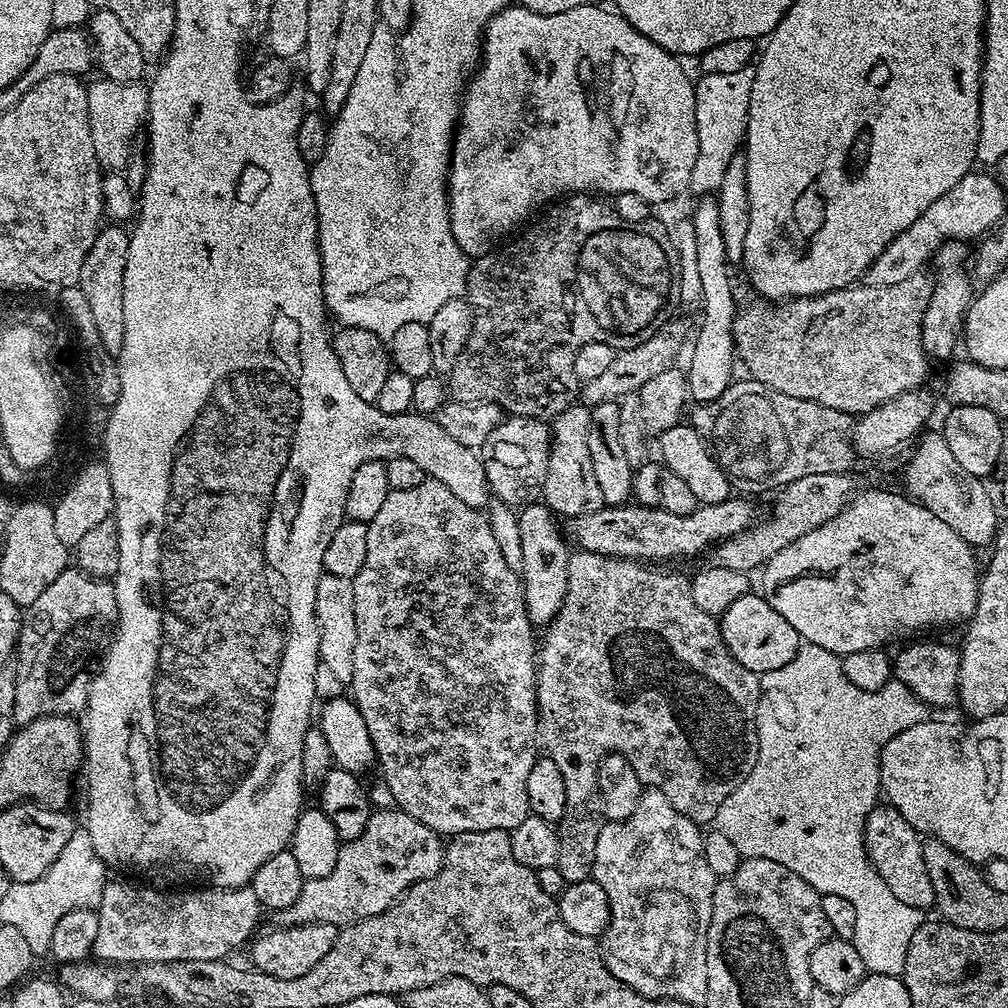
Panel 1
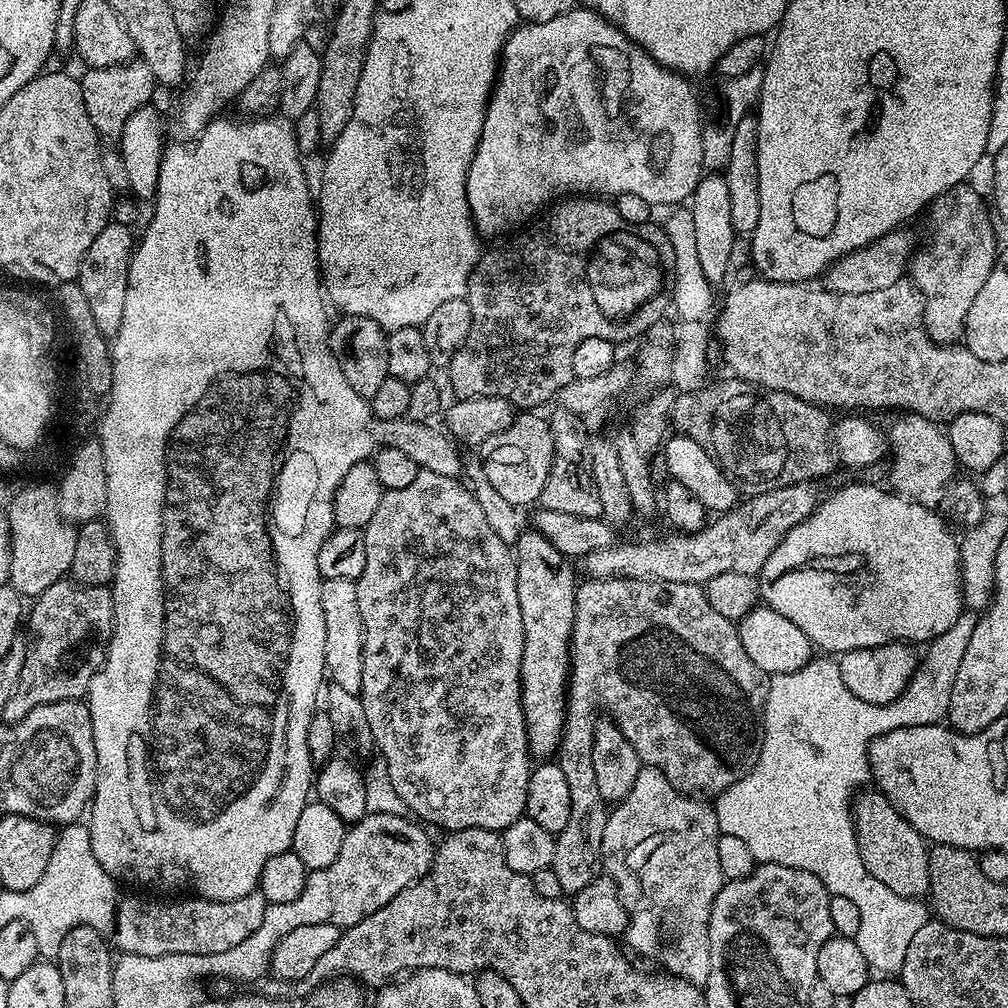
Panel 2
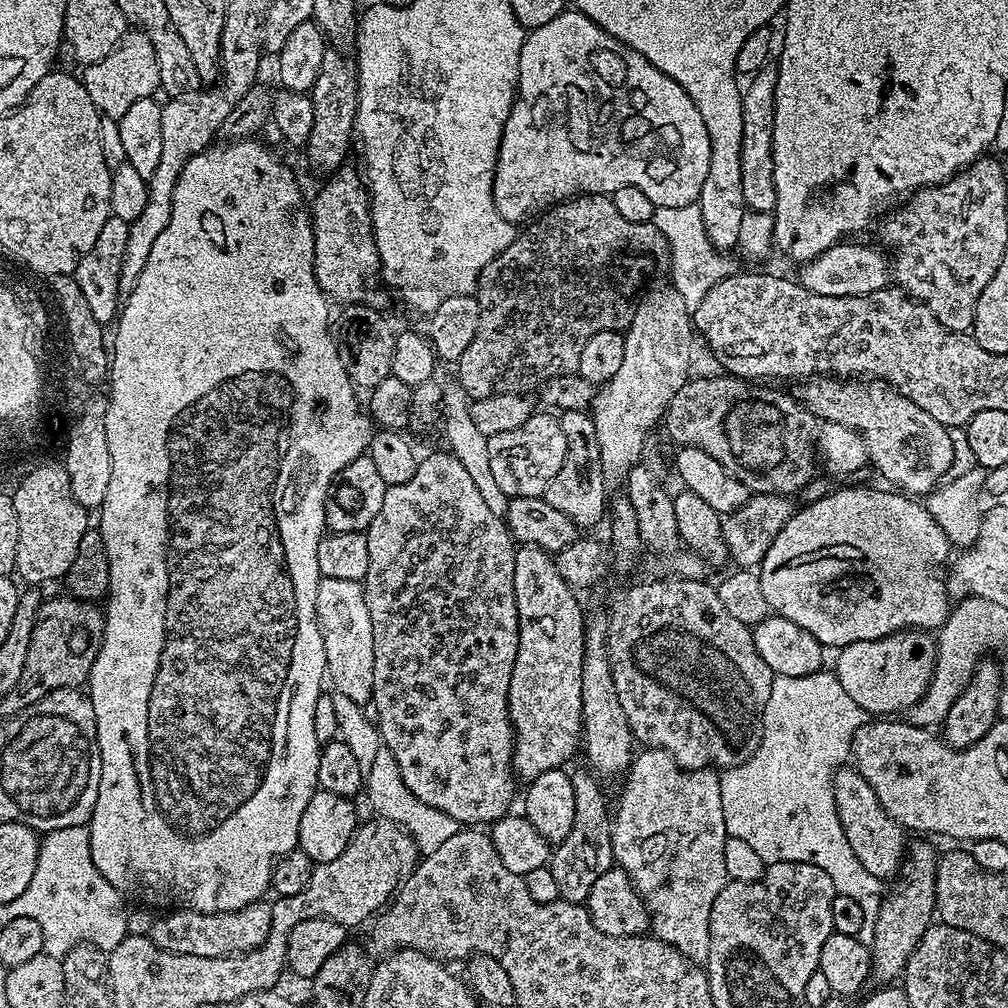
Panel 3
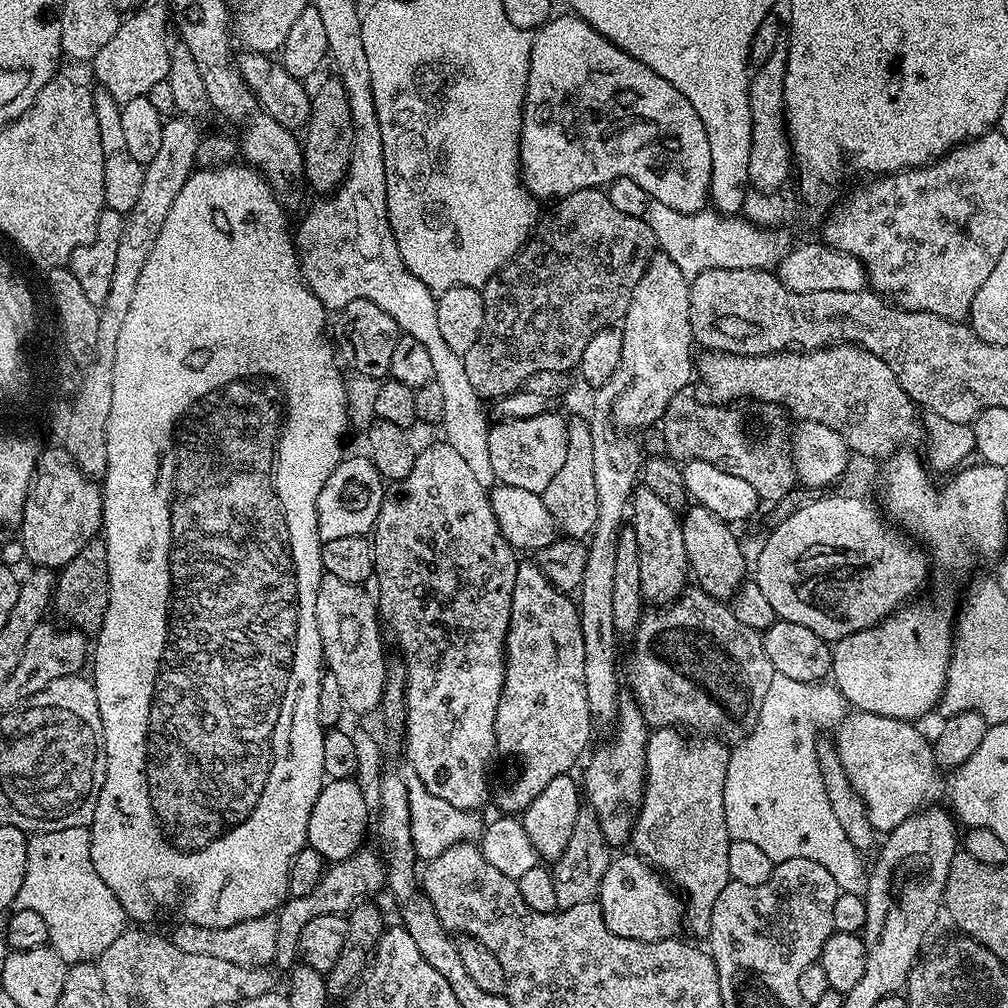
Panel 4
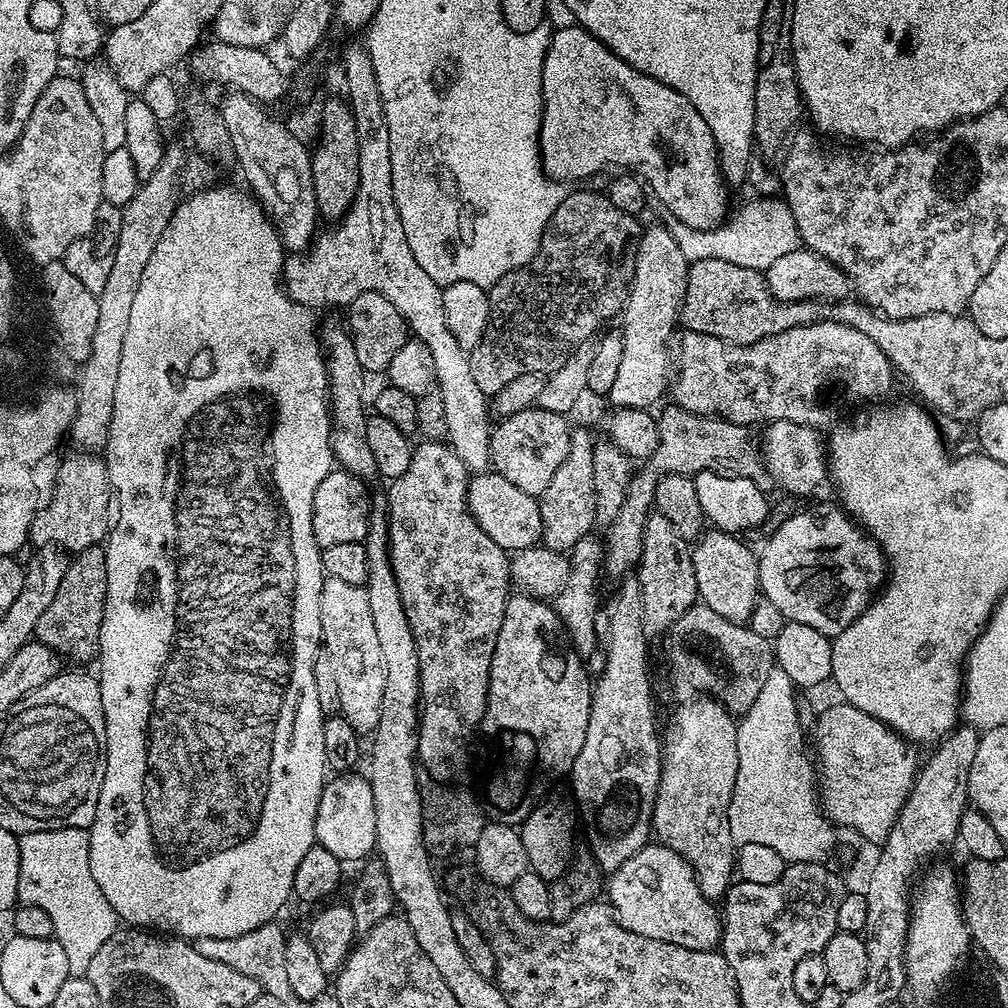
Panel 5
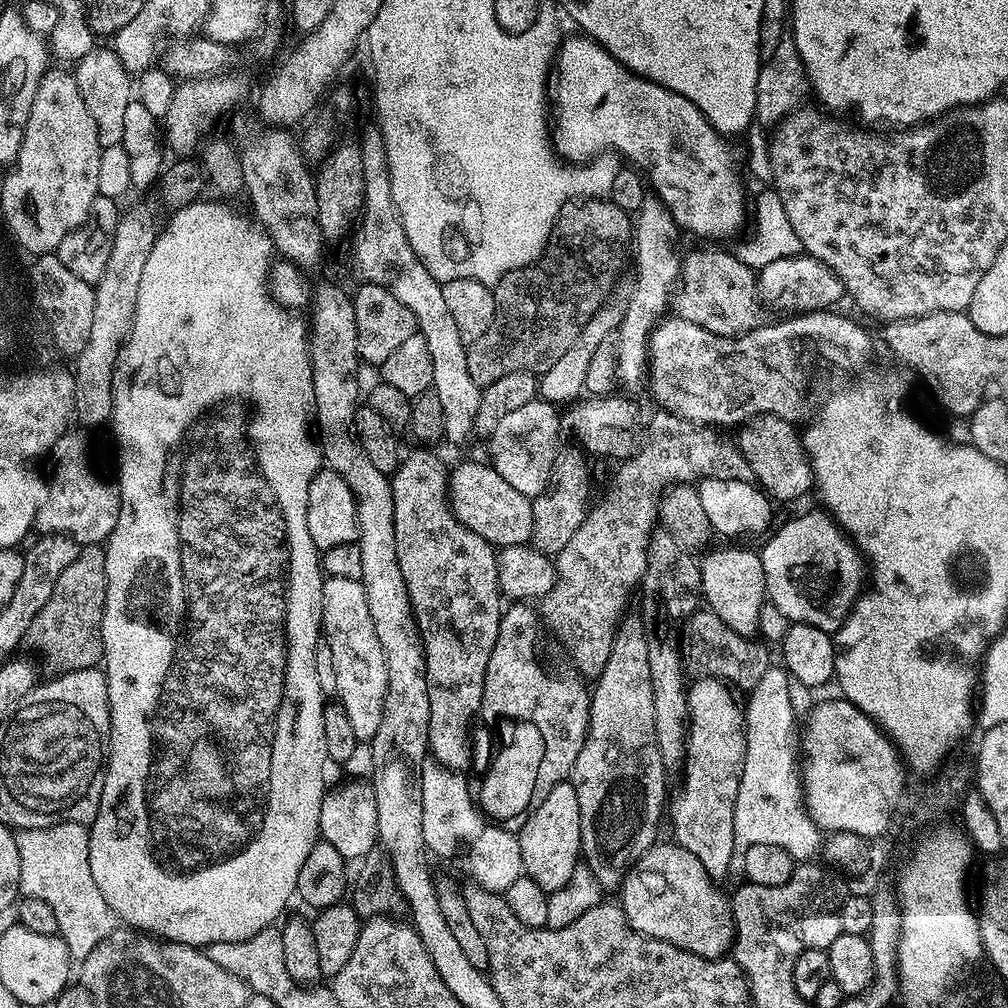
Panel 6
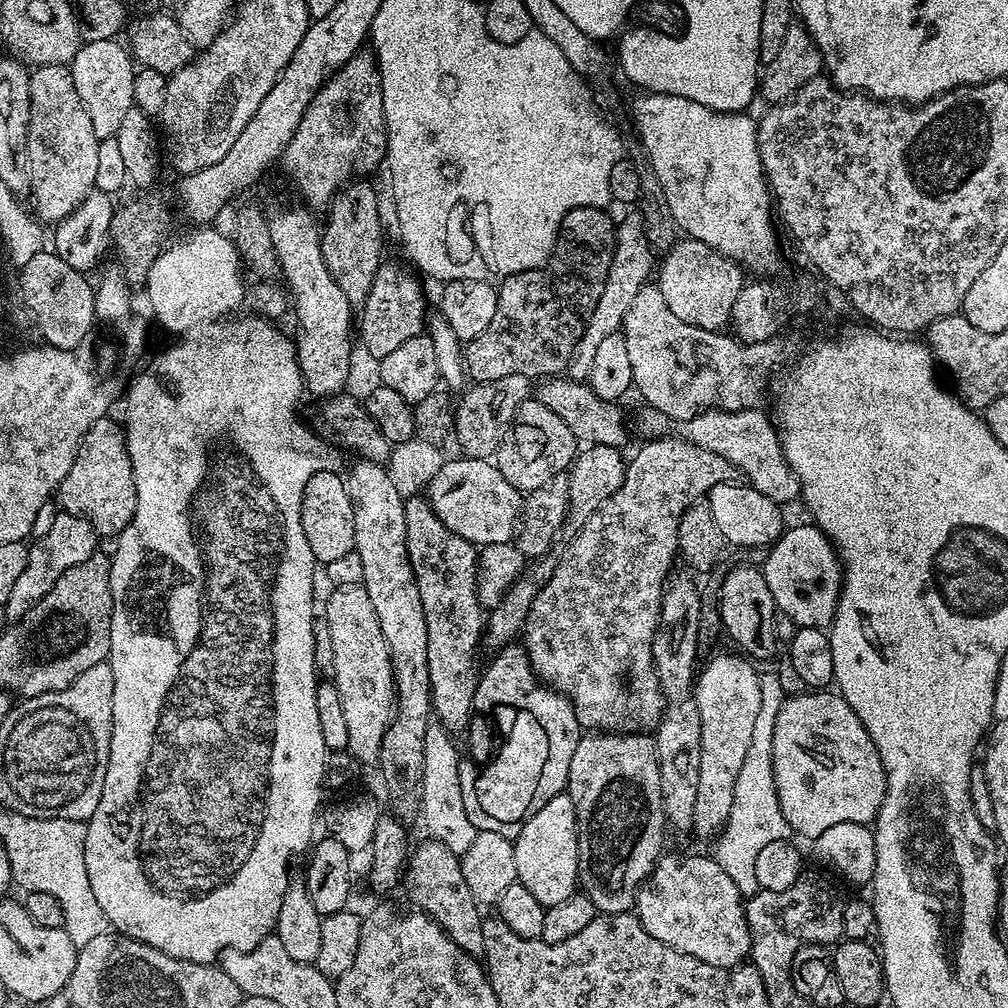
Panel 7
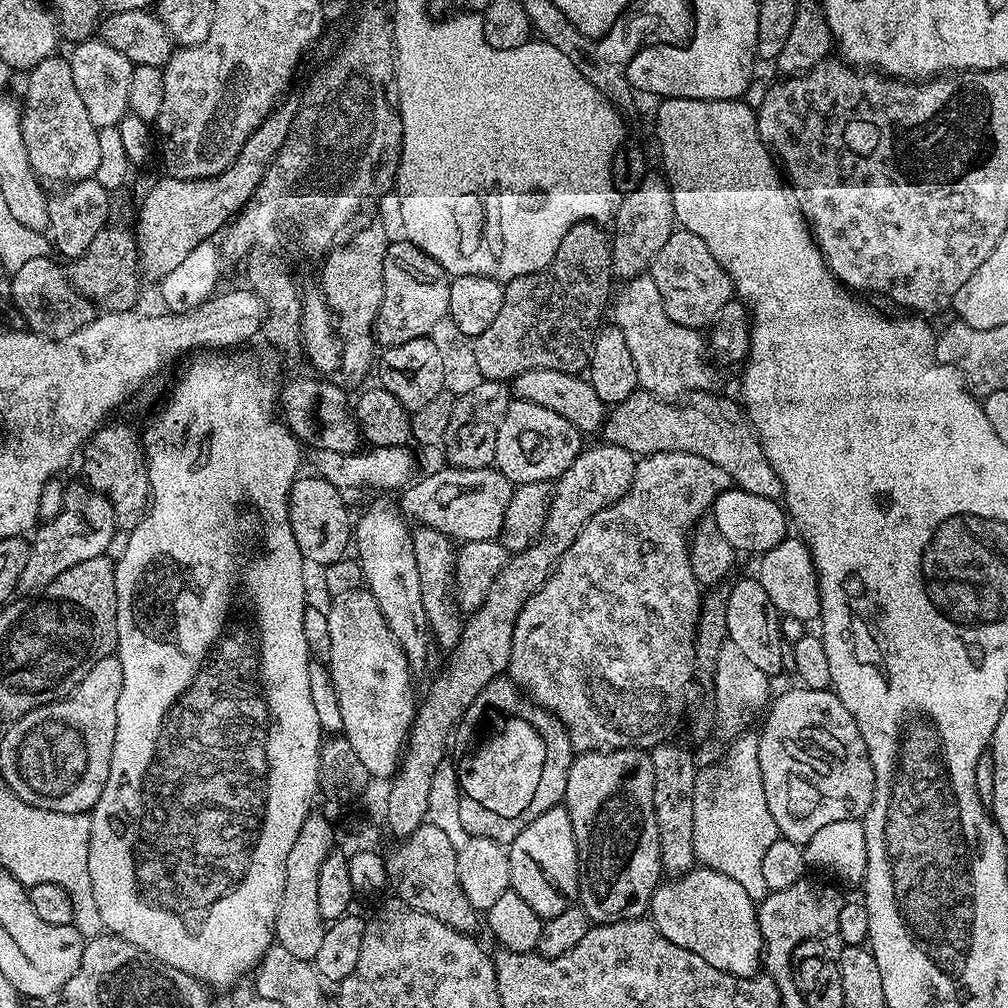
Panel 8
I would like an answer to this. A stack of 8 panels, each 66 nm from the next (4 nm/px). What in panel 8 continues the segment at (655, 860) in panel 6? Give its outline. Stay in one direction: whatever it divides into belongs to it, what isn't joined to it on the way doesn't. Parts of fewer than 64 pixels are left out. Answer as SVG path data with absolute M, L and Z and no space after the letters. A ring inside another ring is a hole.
M697 866L684 876L661 882L652 895L650 919L664 937L718 970L735 976L754 976L761 971L764 939L758 926L758 904L726 874Z

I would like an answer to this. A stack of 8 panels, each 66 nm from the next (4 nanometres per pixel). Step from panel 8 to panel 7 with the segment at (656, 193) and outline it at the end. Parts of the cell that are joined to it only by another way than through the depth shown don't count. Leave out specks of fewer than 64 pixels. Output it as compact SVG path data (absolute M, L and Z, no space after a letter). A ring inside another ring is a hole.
M628 216L622 219L616 226L616 245L610 262L610 274L606 274L606 286L602 286L602 298L594 306L590 318L584 327L584 333L580 335L580 341L576 343L576 349L566 369L567 375L577 381L587 381L590 374L590 366L594 366L594 354L609 334L621 331L624 327L626 310L630 308L630 302L634 302L638 290L642 290L644 284L649 283L654 272L654 249L648 240L648 230L643 219L636 216Z

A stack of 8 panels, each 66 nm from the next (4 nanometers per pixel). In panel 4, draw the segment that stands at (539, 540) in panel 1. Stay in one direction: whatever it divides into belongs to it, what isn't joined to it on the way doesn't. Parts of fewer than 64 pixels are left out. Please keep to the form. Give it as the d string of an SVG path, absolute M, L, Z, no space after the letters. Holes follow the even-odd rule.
M517 563L514 594L510 602L510 626L504 643L504 685L494 722L497 749L501 753L508 752L508 761L504 764L504 781L500 789L494 792L494 804L496 800L501 813L523 813L530 802L542 794L543 787L551 779L569 775L573 771L572 767L576 763L579 765L589 751L594 717L586 696L585 662L586 650L582 642L577 601L569 593L555 588L536 563Z

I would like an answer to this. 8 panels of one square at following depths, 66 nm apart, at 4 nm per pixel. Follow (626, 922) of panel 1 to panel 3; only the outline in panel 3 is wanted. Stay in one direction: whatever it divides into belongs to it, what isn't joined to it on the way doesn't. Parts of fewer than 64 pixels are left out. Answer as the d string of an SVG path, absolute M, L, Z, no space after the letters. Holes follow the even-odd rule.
M644 748L630 761L632 768L620 805L614 808L612 821L612 859L632 880L650 913L650 932L657 940L672 944L686 959L707 961L710 950L710 910L714 898L728 883L724 844L729 834L722 818L720 776L711 768L680 768L661 748Z

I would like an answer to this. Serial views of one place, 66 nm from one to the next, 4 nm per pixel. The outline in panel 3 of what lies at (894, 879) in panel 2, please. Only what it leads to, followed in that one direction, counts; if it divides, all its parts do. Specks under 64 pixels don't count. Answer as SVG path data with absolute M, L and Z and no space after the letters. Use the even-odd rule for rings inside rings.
M855 767L837 768L832 775L832 789L838 820L842 824L843 833L854 856L862 863L863 868L875 877L881 880L887 880L890 876L895 877L906 854L905 829L886 814L873 787L862 778Z

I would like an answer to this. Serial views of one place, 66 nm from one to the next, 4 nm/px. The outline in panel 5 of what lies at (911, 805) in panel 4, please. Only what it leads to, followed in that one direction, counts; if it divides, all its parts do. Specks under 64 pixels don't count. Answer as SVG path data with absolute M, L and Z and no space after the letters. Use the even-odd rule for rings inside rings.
M839 702L840 704L832 704L820 716L820 721L816 724L816 752L820 755L820 764L818 760L818 800L822 805L822 811L831 820L833 825L839 826L841 829L853 828L858 835L864 840L869 840L875 846L883 845L884 840L890 834L890 830L894 826L894 822L898 818L898 814L902 810L904 803L908 801L908 795L912 793L912 784L916 781L918 773L918 763L916 764L916 756L911 752L909 741L898 735L887 724L883 724L878 718L874 718L870 714L866 714L862 710L858 710L854 705L847 702Z

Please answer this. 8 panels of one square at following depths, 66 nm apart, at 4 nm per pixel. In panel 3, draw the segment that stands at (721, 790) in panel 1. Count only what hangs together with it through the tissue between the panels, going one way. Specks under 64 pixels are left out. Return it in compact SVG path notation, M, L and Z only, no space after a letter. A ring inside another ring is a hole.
M671 578L672 580L656 580L653 584L636 584L633 588L628 588L624 592L624 597L621 600L616 600L612 604L612 612L607 613L608 618L608 661L610 662L610 670L614 678L614 690L618 694L618 702L622 706L622 710L626 710L628 715L628 724L632 728L632 735L637 745L644 748L661 748L662 751L672 756L674 762L680 768L695 770L698 768L711 768L716 770L727 770L729 768L736 768L740 764L745 764L748 759L755 754L760 745L760 737L764 730L764 711L766 710L766 702L770 702L770 690L772 689L772 682L774 674L770 670L770 666L766 666L766 662L762 662L762 658L758 654L758 650L754 646L752 638L752 628L749 625L738 622L738 618L726 614L726 606L722 606L722 600L718 598L715 587L710 583L707 584L707 579L701 578L698 580L686 580L683 578ZM591 771L571 773L574 786L574 823L570 834L550 852L550 867L558 881L560 899L572 904L584 904L594 882L614 867L612 859L612 821L610 808L604 805L604 792L600 789L601 781Z

